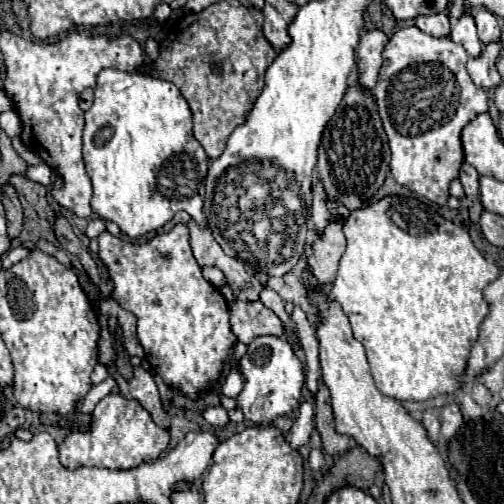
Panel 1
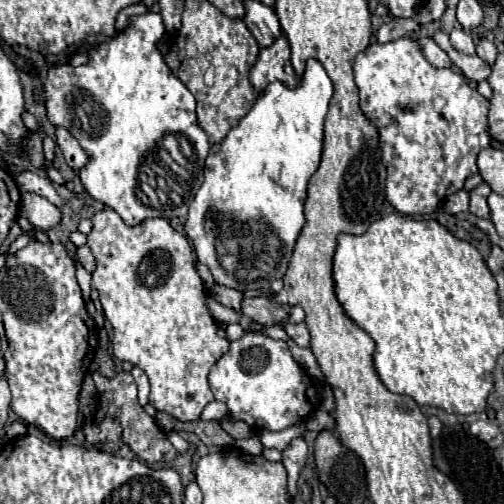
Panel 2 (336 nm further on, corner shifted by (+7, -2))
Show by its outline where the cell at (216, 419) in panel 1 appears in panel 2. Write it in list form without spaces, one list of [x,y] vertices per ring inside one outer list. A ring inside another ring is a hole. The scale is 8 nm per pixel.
[[[257,435],[247,437],[247,439],[237,439],[235,447],[243,453],[249,453],[249,455],[263,455],[263,445],[261,445],[261,439]]]

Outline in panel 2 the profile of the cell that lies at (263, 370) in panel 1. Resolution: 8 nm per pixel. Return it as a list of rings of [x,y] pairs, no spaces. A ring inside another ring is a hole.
[[[253,331],[233,341],[229,351],[211,367],[209,385],[215,399],[227,405],[233,419],[269,431],[283,431],[303,423],[319,407],[319,393],[309,375],[291,357],[287,343]]]

